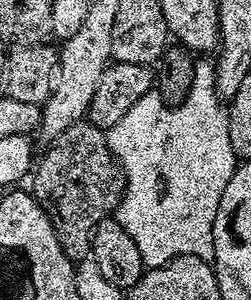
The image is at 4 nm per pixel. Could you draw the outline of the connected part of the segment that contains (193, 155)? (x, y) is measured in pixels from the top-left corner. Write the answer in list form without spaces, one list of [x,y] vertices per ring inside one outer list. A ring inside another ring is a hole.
[[[208,58],[196,60],[193,84],[183,102],[170,105],[160,90],[154,89],[139,97],[139,101],[127,109],[123,121],[107,131],[113,158],[123,172],[123,194],[115,208],[115,217],[123,229],[135,237],[135,245],[139,245],[146,268],[162,267],[176,255],[197,249],[200,243],[210,242],[223,189],[227,189],[227,181],[235,170],[235,156],[229,136],[229,113],[217,94],[214,64],[205,59]]]

